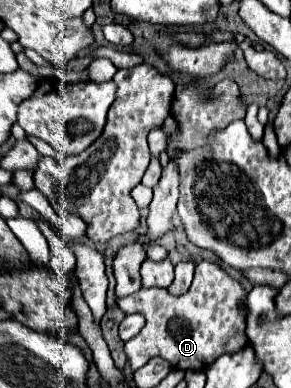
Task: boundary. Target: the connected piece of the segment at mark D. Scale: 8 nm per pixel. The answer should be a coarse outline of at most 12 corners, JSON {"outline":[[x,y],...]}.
{"outline":[[202,261],[184,295],[120,299],[146,317],[126,341],[132,371],[152,357],[204,371],[238,353],[246,289]]}

